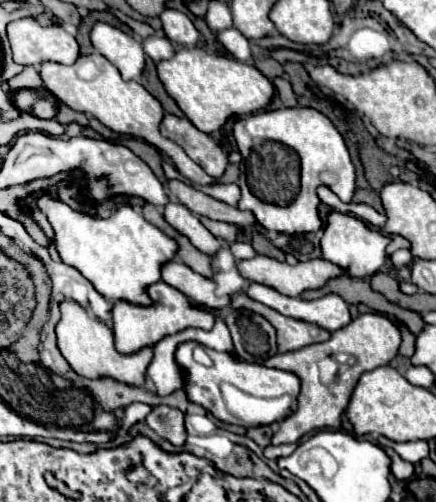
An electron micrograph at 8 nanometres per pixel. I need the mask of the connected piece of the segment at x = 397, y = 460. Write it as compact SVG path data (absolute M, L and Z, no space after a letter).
M385 449L387 453L389 453L389 457L393 459L393 465L391 465L391 469L393 469L393 475L397 477L397 479L403 479L403 481L407 481L407 479L411 479L413 477L413 473L415 473L415 469L413 469L413 463L409 463L409 461L403 461L393 449Z

